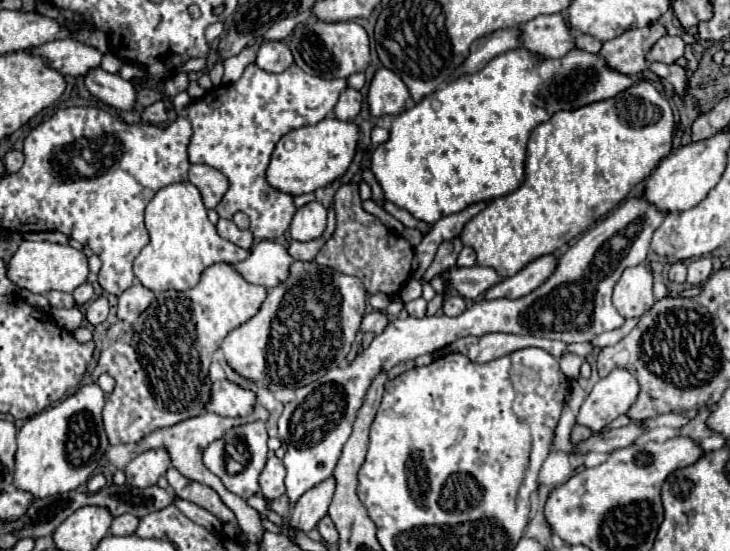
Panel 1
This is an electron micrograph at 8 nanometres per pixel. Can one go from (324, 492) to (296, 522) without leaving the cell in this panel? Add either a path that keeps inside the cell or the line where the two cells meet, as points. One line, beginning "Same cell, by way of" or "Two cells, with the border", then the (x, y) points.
Same cell, by way of (298, 510)

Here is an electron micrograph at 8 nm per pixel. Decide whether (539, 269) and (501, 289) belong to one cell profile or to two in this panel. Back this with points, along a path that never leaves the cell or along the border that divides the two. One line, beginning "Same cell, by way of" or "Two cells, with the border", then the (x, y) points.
Same cell, by way of (525, 276)

